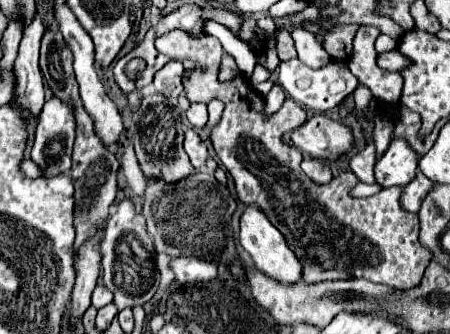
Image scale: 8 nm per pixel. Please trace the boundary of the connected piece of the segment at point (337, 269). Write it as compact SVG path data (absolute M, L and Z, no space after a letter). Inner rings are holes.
M175 29L161 35L155 45L173 59L193 57L203 65L203 71L185 71L185 95L189 101L207 103L209 99L221 99L225 103L223 117L209 135L215 153L231 173L239 201L259 207L283 233L293 253L297 253L305 267L305 283L363 277L393 289L411 289L419 285L427 265L433 261L433 253L419 243L419 217L401 211L401 187L383 189L365 199L353 199L349 191L359 179L351 171L337 175L327 185L317 185L301 169L301 151L283 143L283 133L307 121L305 111L295 101L287 97L279 113L265 117L263 97L253 93L243 77L231 83L219 83L217 73L223 47L219 39L211 35L189 37L189 33Z

